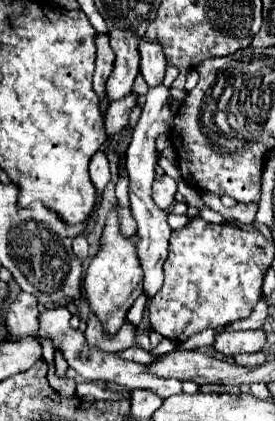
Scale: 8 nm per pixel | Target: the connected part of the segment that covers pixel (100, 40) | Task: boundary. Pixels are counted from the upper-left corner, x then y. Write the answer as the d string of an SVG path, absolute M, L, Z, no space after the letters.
M97 35L97 67L95 67L95 75L93 75L93 89L101 99L101 107L107 107L107 95L105 95L105 83L107 77L113 71L113 51L109 45L109 37L107 35Z

